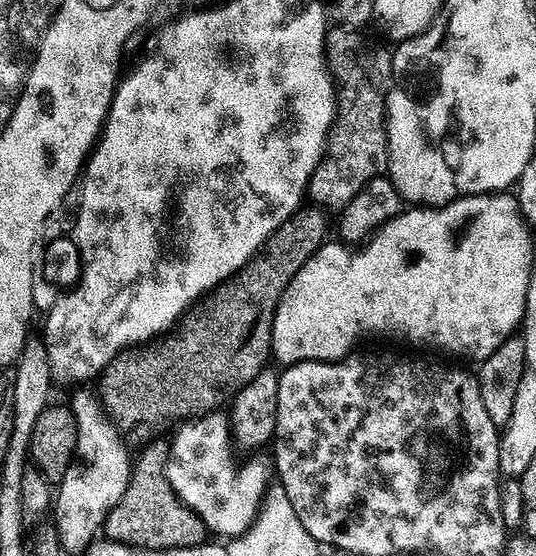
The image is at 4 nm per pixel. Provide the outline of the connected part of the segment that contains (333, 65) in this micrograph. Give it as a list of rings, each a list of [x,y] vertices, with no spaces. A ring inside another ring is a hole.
[[[334,26],[326,33],[326,63],[336,85],[334,123],[326,135],[326,151],[310,176],[308,196],[323,210],[341,210],[366,183],[386,172],[386,94],[392,87],[391,49],[373,44],[361,31]]]

